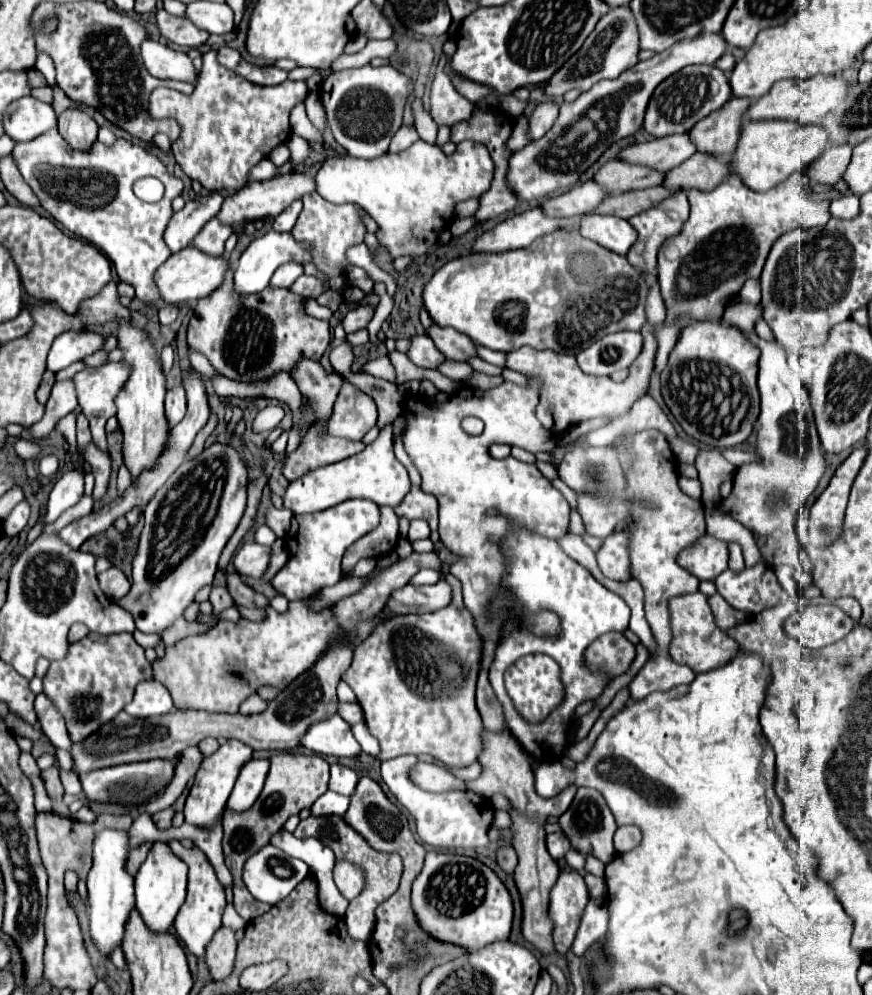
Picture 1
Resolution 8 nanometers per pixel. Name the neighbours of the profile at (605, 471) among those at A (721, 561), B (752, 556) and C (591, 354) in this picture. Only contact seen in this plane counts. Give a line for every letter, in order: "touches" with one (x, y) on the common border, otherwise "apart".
A: touches (682, 552)
B: touches (704, 521)
C: apart

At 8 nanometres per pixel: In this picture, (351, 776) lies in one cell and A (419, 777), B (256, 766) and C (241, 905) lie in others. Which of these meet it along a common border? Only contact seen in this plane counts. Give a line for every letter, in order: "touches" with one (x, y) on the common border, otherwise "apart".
A: apart
B: apart
C: touches (328, 775)

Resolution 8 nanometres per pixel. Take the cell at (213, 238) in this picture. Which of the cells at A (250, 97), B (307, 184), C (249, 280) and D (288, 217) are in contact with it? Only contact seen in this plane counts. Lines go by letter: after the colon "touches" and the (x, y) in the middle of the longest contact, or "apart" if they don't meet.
A: apart
B: touches (223, 222)
C: apart
D: apart

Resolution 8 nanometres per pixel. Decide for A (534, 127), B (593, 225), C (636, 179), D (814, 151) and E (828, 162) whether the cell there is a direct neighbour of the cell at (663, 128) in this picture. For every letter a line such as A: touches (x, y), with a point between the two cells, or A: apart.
A: apart
B: apart
C: apart
D: apart
E: apart

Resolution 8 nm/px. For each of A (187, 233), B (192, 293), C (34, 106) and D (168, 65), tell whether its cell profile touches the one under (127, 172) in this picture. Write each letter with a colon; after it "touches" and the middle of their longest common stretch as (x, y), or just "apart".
A: touches (164, 234)
B: touches (154, 280)
C: touches (36, 136)
D: apart

